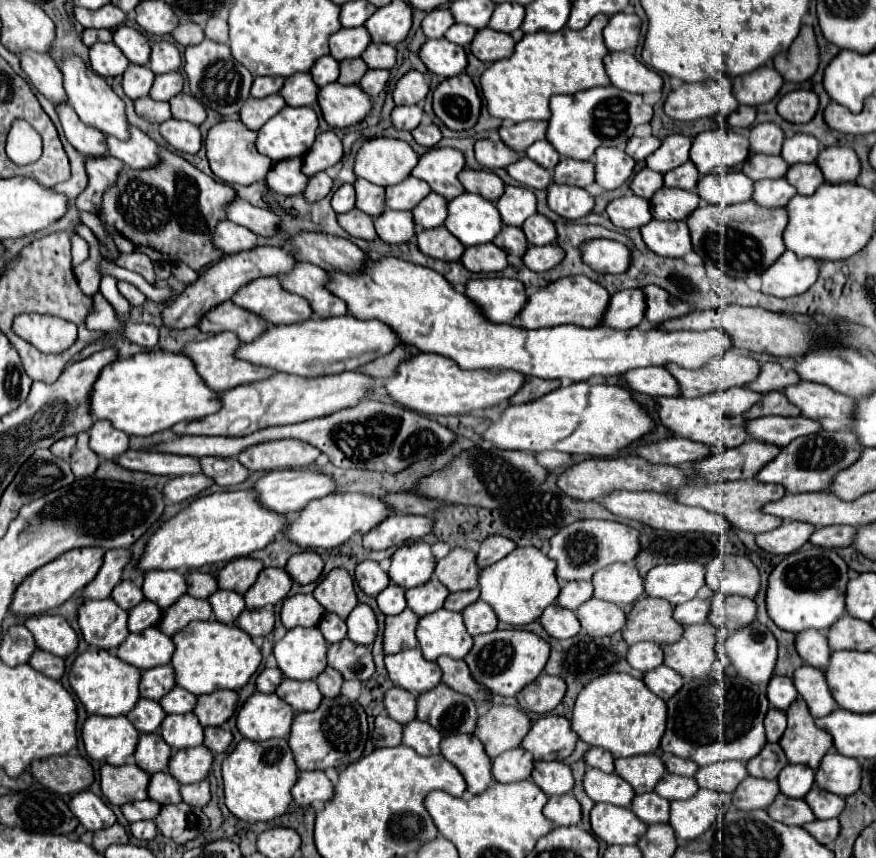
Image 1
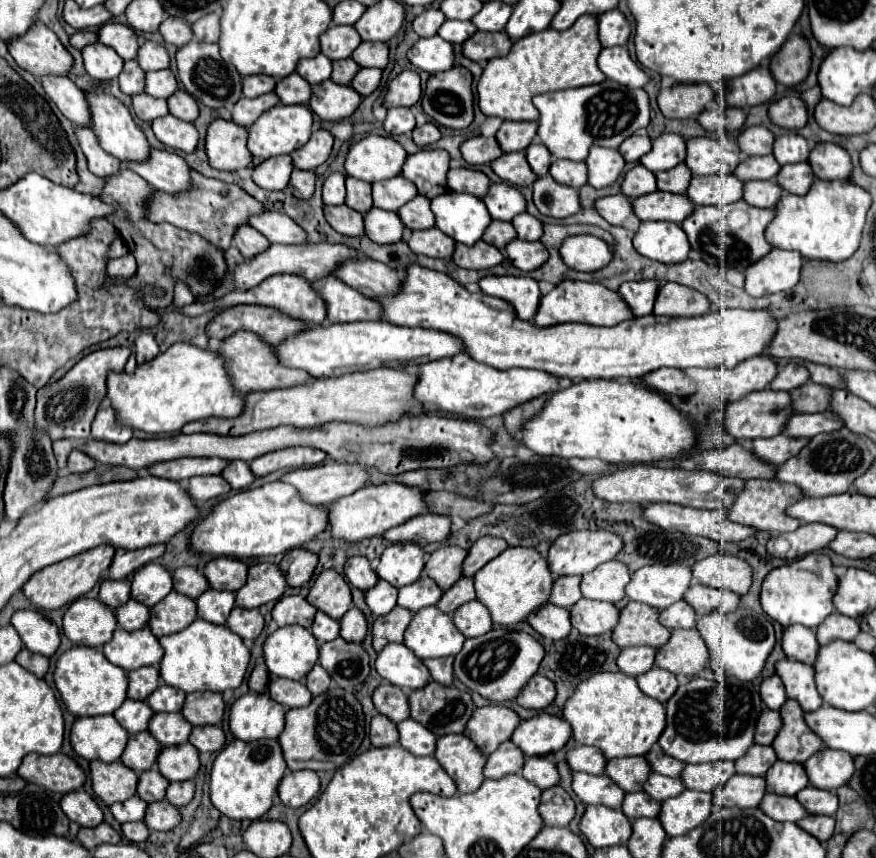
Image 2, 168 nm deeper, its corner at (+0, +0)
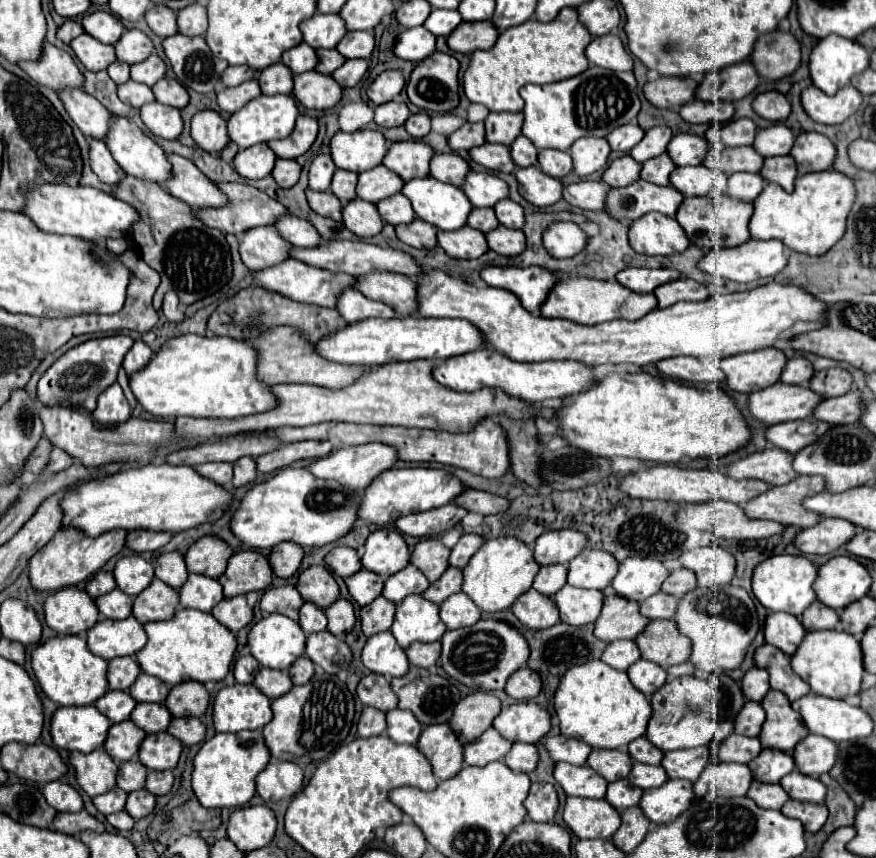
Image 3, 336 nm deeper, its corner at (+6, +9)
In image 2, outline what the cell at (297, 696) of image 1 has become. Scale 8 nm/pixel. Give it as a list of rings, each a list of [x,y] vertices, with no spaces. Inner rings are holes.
[[[278,677],[276,681],[270,681],[268,687],[270,695],[274,701],[278,701],[280,705],[284,705],[286,709],[290,707],[304,707],[306,703],[312,701],[312,693],[308,691],[308,687],[304,687],[304,681],[292,681],[292,679],[282,679]]]

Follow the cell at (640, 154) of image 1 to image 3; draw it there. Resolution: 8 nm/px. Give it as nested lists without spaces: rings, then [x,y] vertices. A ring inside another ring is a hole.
[[[626,124],[626,126],[618,126],[618,130],[612,130],[606,140],[610,144],[612,150],[620,150],[620,152],[628,152],[632,146],[636,146],[644,136],[644,130],[638,124]]]

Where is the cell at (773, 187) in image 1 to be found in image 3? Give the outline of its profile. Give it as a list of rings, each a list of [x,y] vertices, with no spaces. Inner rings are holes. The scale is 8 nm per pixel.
[[[736,172],[728,178],[726,194],[730,198],[752,202],[764,188],[764,180],[760,174],[748,174],[748,172]]]

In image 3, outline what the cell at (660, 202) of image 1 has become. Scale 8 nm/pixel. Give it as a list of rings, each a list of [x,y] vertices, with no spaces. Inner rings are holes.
[[[636,180],[624,188],[610,188],[606,196],[606,212],[622,222],[632,224],[648,212],[674,216],[684,196],[672,186],[656,186],[646,180]]]

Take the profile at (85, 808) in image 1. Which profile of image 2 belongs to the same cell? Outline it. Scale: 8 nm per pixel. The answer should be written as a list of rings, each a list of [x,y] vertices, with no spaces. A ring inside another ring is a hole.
[[[86,791],[66,793],[62,797],[60,805],[62,805],[64,813],[68,815],[68,819],[78,823],[80,827],[96,827],[98,823],[104,821],[102,809],[98,807],[98,803]]]

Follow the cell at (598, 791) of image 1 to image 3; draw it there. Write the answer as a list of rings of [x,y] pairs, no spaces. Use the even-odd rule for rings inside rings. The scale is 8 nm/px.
[[[556,764],[554,778],[562,786],[568,796],[582,796],[582,798],[604,798],[608,782],[590,770],[588,766],[574,766],[574,764]]]

